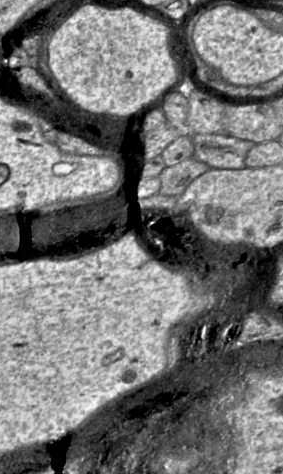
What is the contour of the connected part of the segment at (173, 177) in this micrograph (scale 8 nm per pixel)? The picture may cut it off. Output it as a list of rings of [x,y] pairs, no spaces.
[[[191,157],[180,163],[166,167],[159,175],[161,187],[159,194],[180,196],[197,177],[211,169],[207,164]]]

